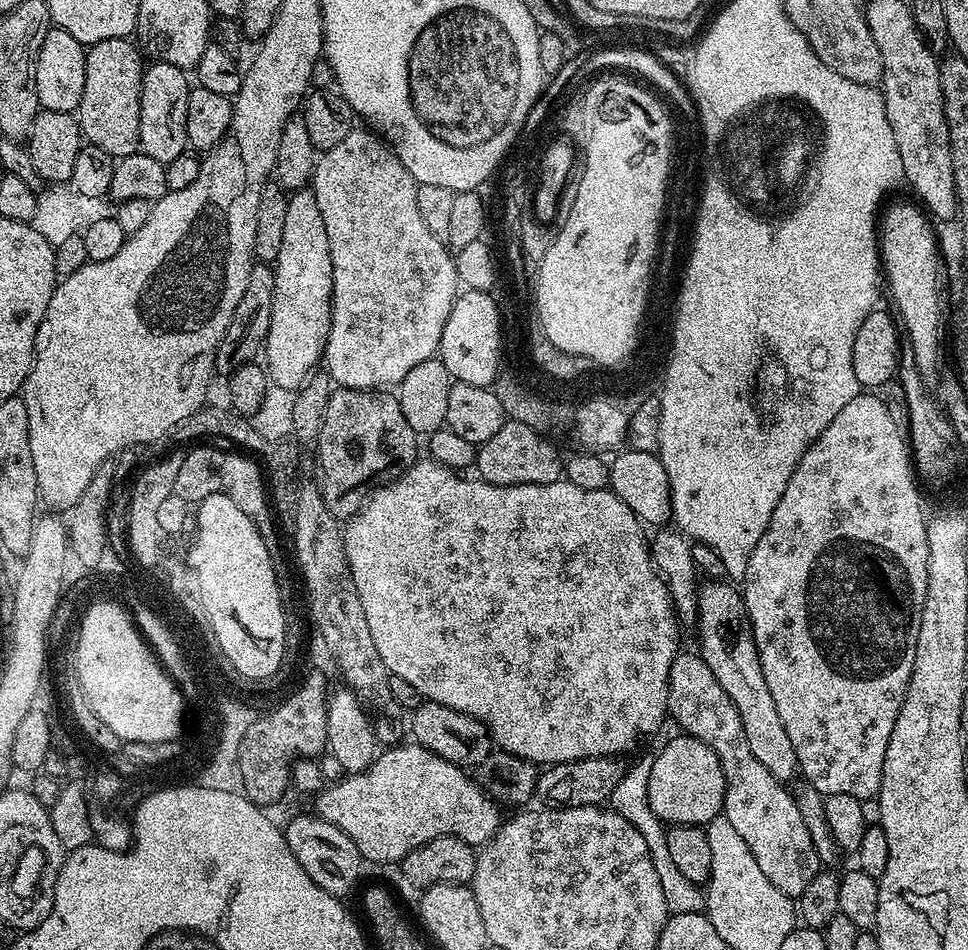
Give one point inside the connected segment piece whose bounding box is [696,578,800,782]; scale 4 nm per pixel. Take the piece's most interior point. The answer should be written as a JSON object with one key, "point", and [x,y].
{"point":[726,644]}

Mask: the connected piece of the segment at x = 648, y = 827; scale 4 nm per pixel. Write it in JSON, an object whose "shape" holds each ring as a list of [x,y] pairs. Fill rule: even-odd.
{"shape":[[[648,758],[638,761],[633,768],[631,765],[625,771],[622,782],[618,782],[618,786],[614,786],[614,794],[612,795],[610,806],[618,814],[622,814],[622,818],[626,818],[626,822],[630,822],[634,826],[634,830],[638,830],[638,834],[642,834],[642,839],[646,842],[646,850],[650,850],[650,858],[654,862],[654,870],[658,870],[658,882],[662,882],[662,894],[666,897],[666,906],[669,913],[677,916],[678,914],[704,912],[706,896],[702,891],[701,885],[690,882],[690,878],[683,876],[678,870],[678,866],[674,866],[666,843],[668,828],[664,821],[658,818],[658,814],[654,814],[654,810],[650,810],[650,794],[648,791],[650,790],[651,769],[652,760]]]}

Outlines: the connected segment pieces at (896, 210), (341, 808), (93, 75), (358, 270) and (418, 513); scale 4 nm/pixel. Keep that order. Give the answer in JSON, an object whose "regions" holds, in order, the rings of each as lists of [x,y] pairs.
{"regions":[[[[915,203],[890,204],[883,209],[882,219],[878,224],[882,276],[886,281],[887,295],[889,292],[896,303],[895,311],[898,313],[903,335],[912,343],[917,369],[921,373],[924,371],[932,374],[937,371],[938,361],[942,356],[940,288],[936,285],[936,279],[940,276],[940,252],[936,249],[936,232],[932,229],[933,221],[926,215],[923,207]]],[[[415,742],[385,747],[367,770],[329,783],[315,794],[314,801],[315,815],[338,826],[372,864],[399,865],[418,846],[443,836],[483,846],[502,823],[501,805],[465,769]]],[[[106,38],[85,51],[84,61],[86,82],[78,109],[81,137],[114,158],[134,154],[140,146],[140,99],[146,67],[141,49],[128,38]]],[[[353,130],[350,134],[346,134],[346,138],[342,138],[342,142],[338,142],[338,146],[320,152],[316,161],[316,171],[313,172],[310,181],[314,198],[318,198],[322,222],[326,226],[326,238],[330,238],[330,262],[332,263],[332,321],[328,341],[324,347],[322,364],[331,377],[333,385],[341,388],[388,390],[400,385],[402,378],[406,378],[406,374],[410,374],[410,370],[414,370],[418,362],[426,362],[437,355],[442,329],[446,327],[446,318],[450,318],[450,310],[454,306],[461,283],[456,273],[453,253],[446,247],[445,241],[434,238],[434,234],[430,234],[430,230],[426,227],[426,222],[422,222],[422,214],[418,211],[416,179],[412,177],[410,170],[406,170],[406,166],[402,166],[396,153],[375,131],[367,131]]],[[[431,458],[417,459],[416,463],[408,468],[402,475],[397,476],[391,484],[385,484],[373,491],[372,495],[364,502],[363,508],[358,515],[352,517],[343,525],[344,549],[350,566],[350,574],[354,578],[354,586],[358,590],[358,598],[362,602],[362,610],[366,610],[366,623],[370,625],[370,634],[374,637],[374,646],[378,650],[378,658],[387,666],[391,675],[402,678],[418,690],[418,694],[425,701],[450,706],[450,710],[458,710],[462,714],[470,714],[478,722],[488,727],[488,733],[492,736],[493,745],[501,752],[509,752],[518,758],[526,758],[530,763],[537,766],[550,764],[565,764],[566,762],[578,762],[582,758],[591,756],[618,756],[623,757],[636,743],[640,736],[652,736],[664,724],[664,719],[669,719],[668,711],[668,675],[674,658],[678,655],[680,644],[680,628],[676,607],[672,604],[672,596],[664,577],[652,561],[652,550],[649,537],[644,537],[645,525],[636,517],[634,510],[622,502],[622,498],[615,496],[608,488],[602,490],[582,490],[582,486],[574,486],[567,478],[561,478],[549,484],[515,484],[514,486],[494,486],[487,484],[479,478],[467,480],[467,475],[459,471],[442,466],[437,460]]]]}

